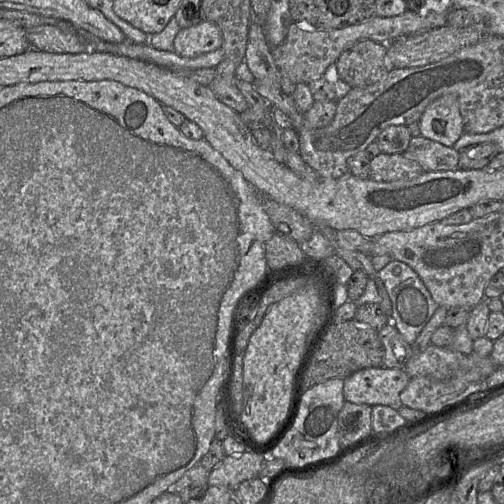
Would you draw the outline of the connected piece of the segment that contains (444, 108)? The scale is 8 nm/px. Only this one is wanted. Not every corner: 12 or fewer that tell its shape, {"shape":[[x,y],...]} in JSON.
{"shape":[[454,95],[432,102],[421,136],[453,147],[464,134]]}

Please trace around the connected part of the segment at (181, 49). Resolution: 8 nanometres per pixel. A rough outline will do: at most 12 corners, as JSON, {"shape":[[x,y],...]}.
{"shape":[[207,20],[180,30],[174,52],[195,58],[218,50],[221,30]]}

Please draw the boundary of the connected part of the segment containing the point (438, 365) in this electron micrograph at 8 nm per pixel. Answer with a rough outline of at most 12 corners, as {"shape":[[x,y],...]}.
{"shape":[[431,344],[404,370],[403,406],[446,410],[501,384],[490,356]]}

